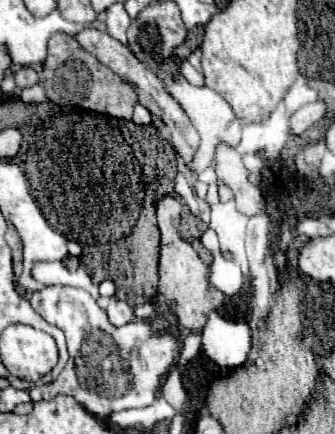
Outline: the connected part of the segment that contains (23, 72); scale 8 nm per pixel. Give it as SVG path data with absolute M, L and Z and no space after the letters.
M21 67L15 73L15 85L17 85L17 89L25 89L25 87L31 87L35 83L39 83L39 77L37 77L37 73L31 67Z

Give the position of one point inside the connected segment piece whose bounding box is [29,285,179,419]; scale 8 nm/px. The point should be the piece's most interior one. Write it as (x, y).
(110, 368)

